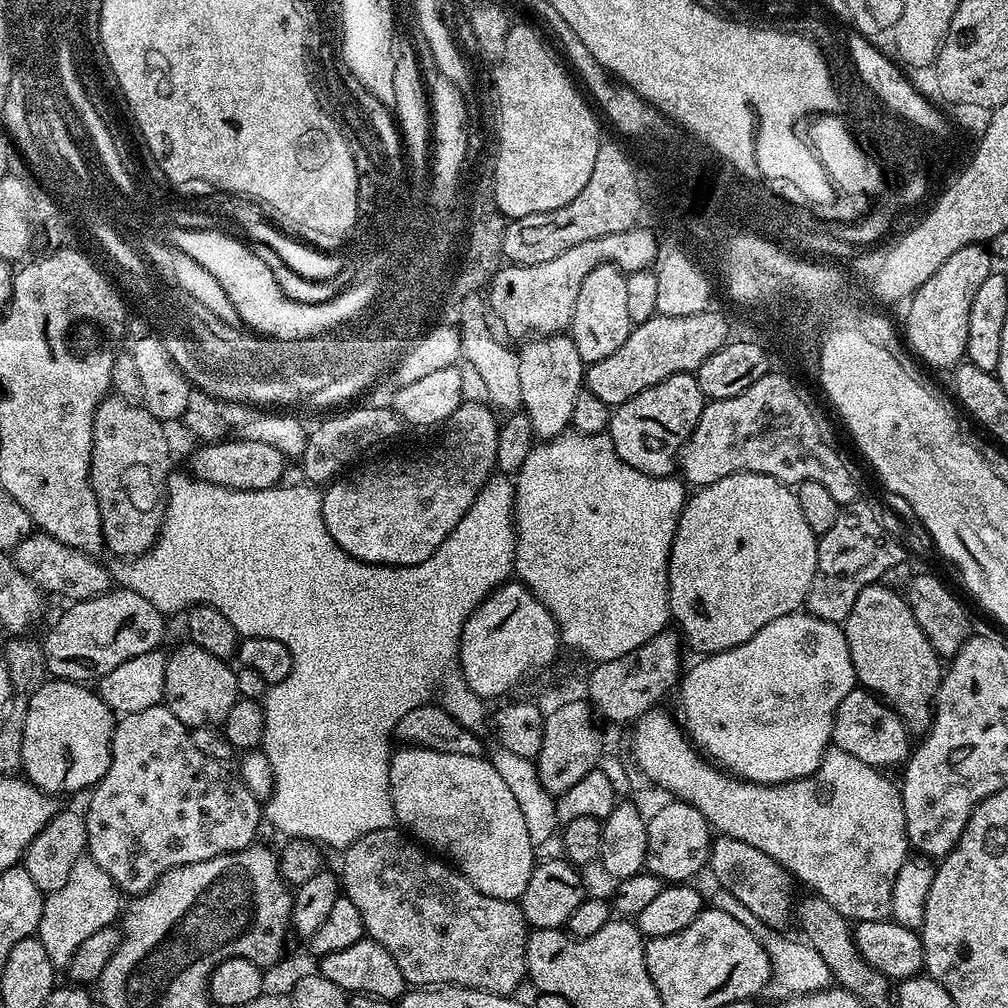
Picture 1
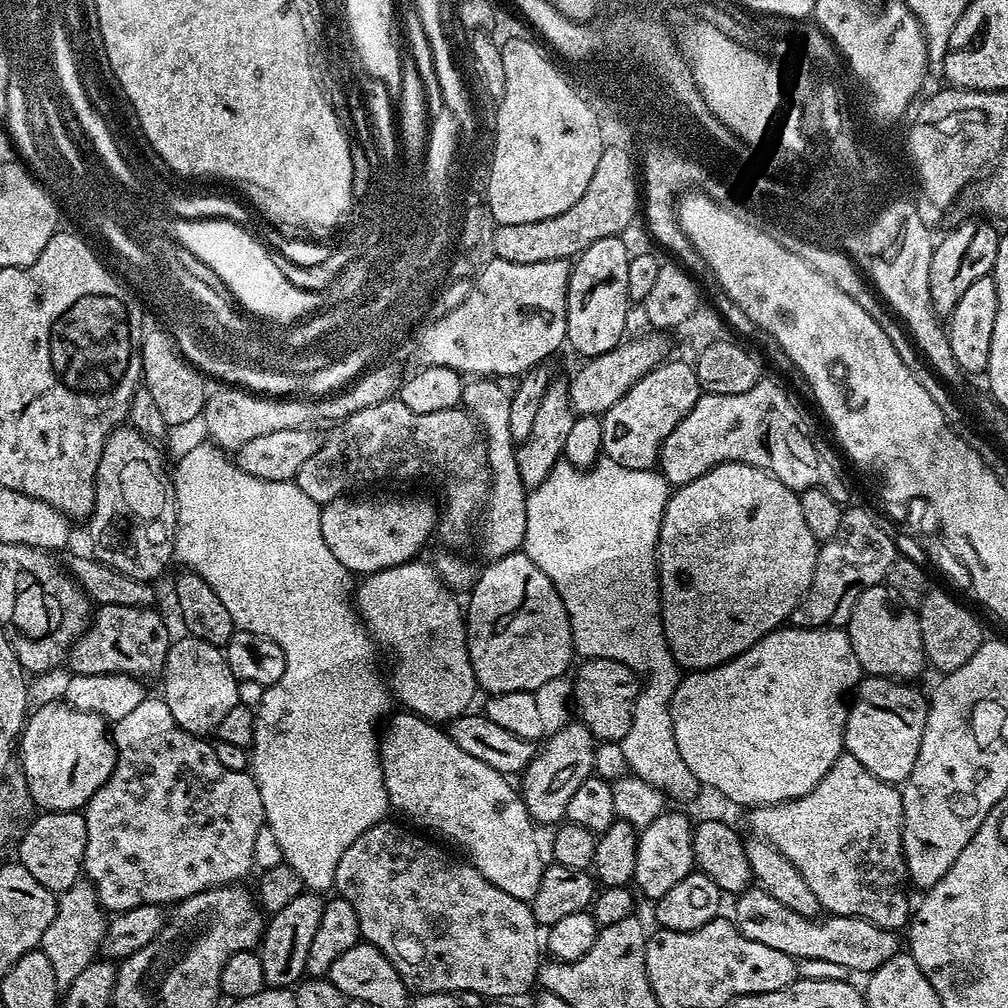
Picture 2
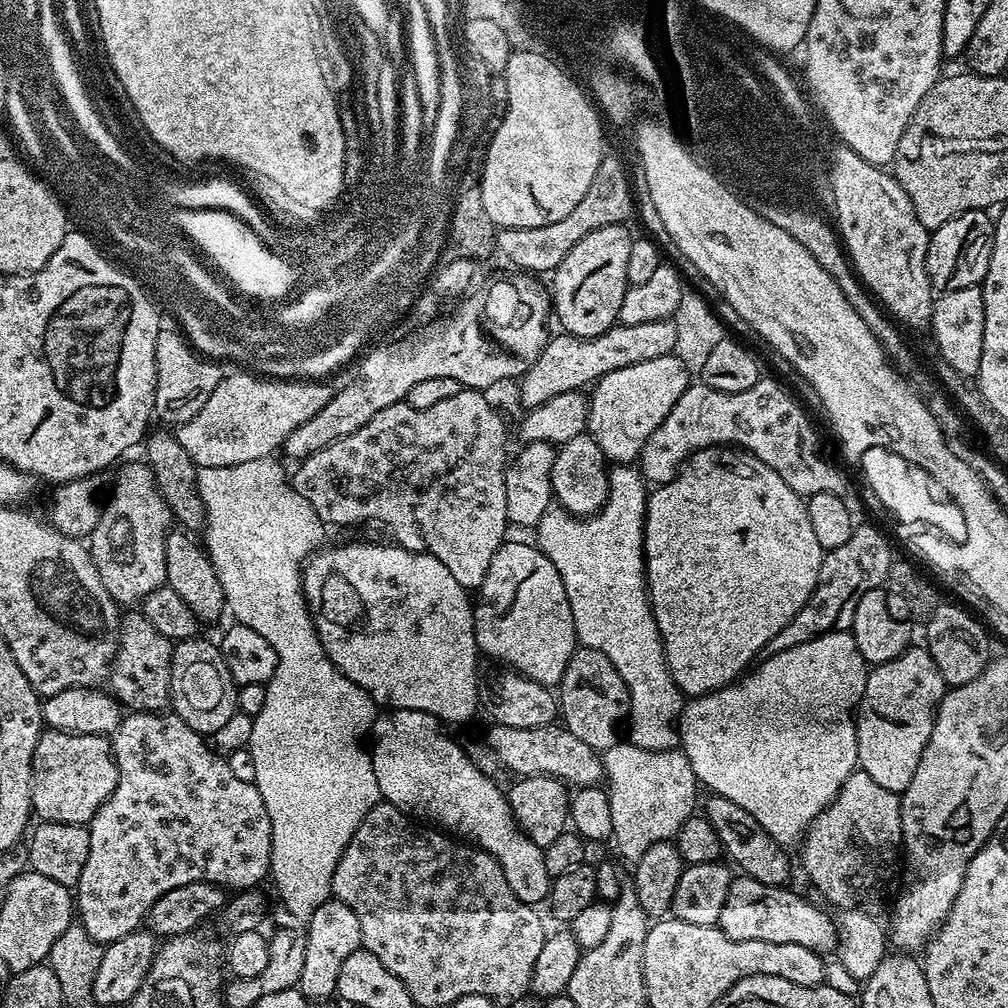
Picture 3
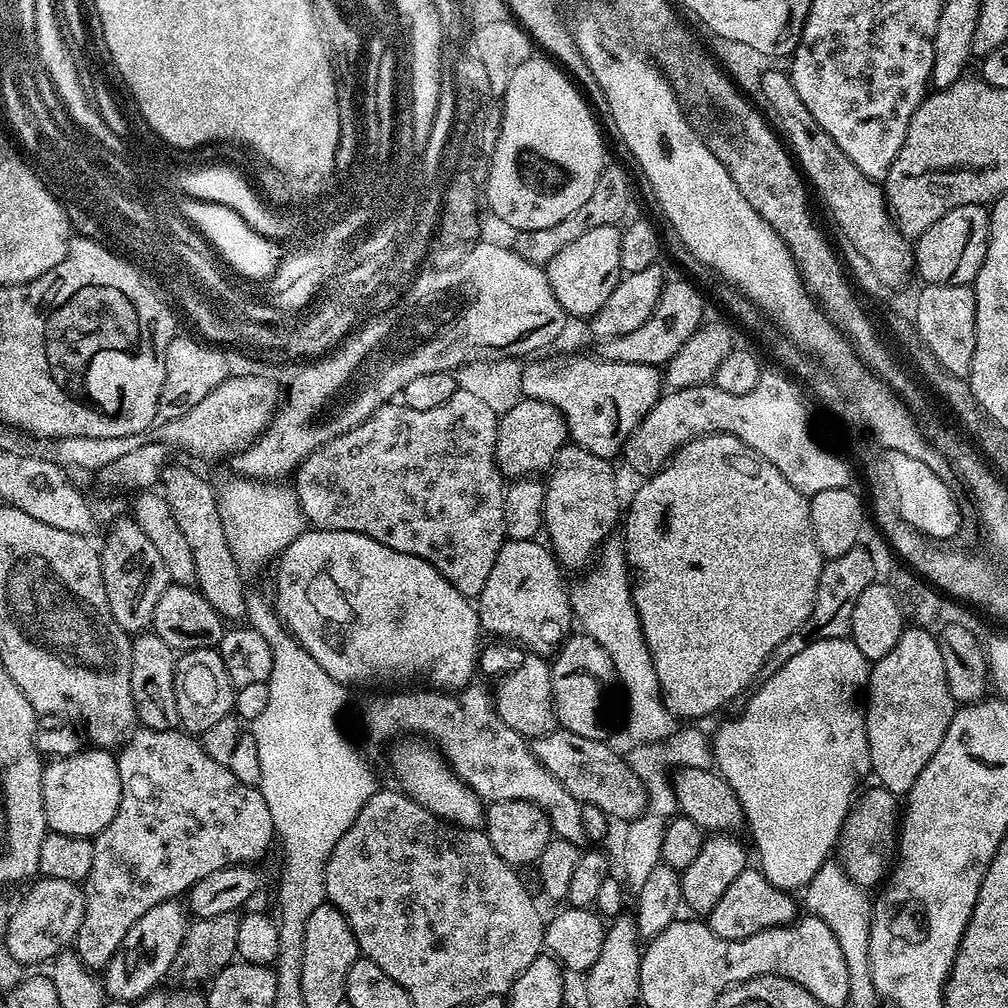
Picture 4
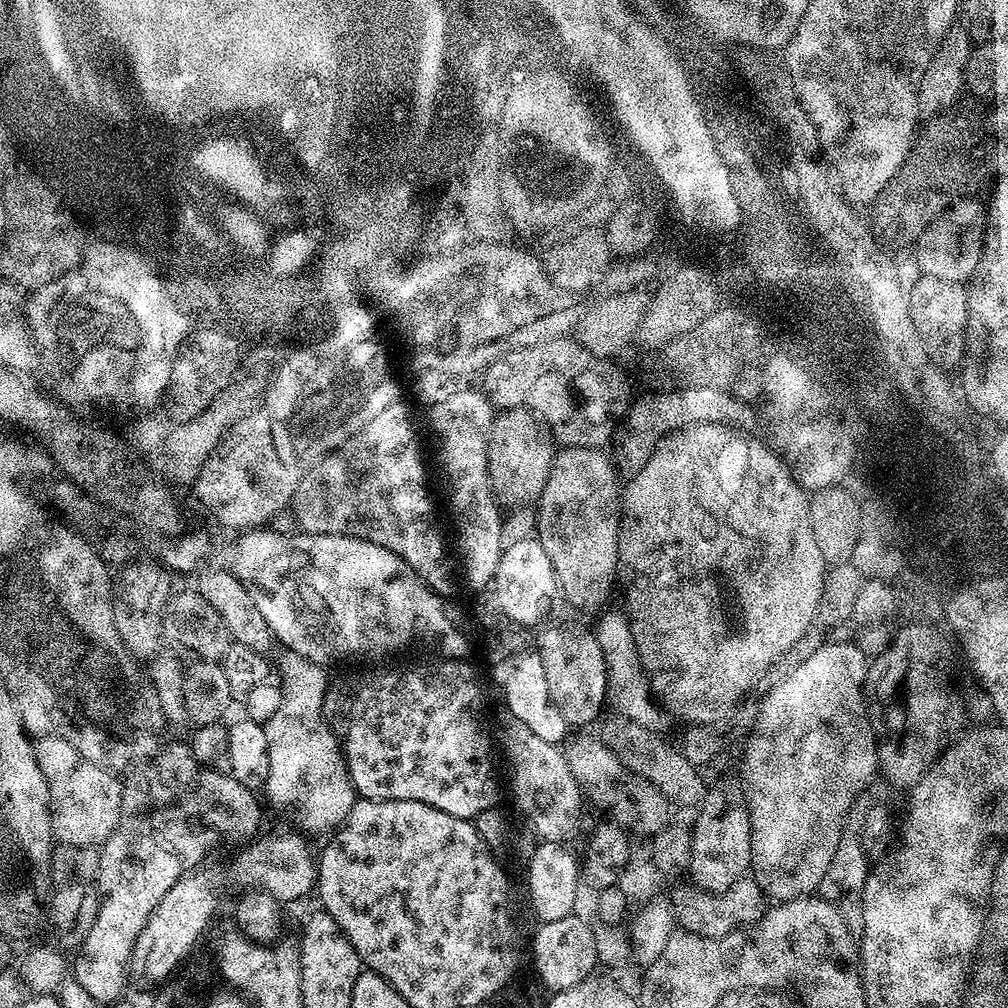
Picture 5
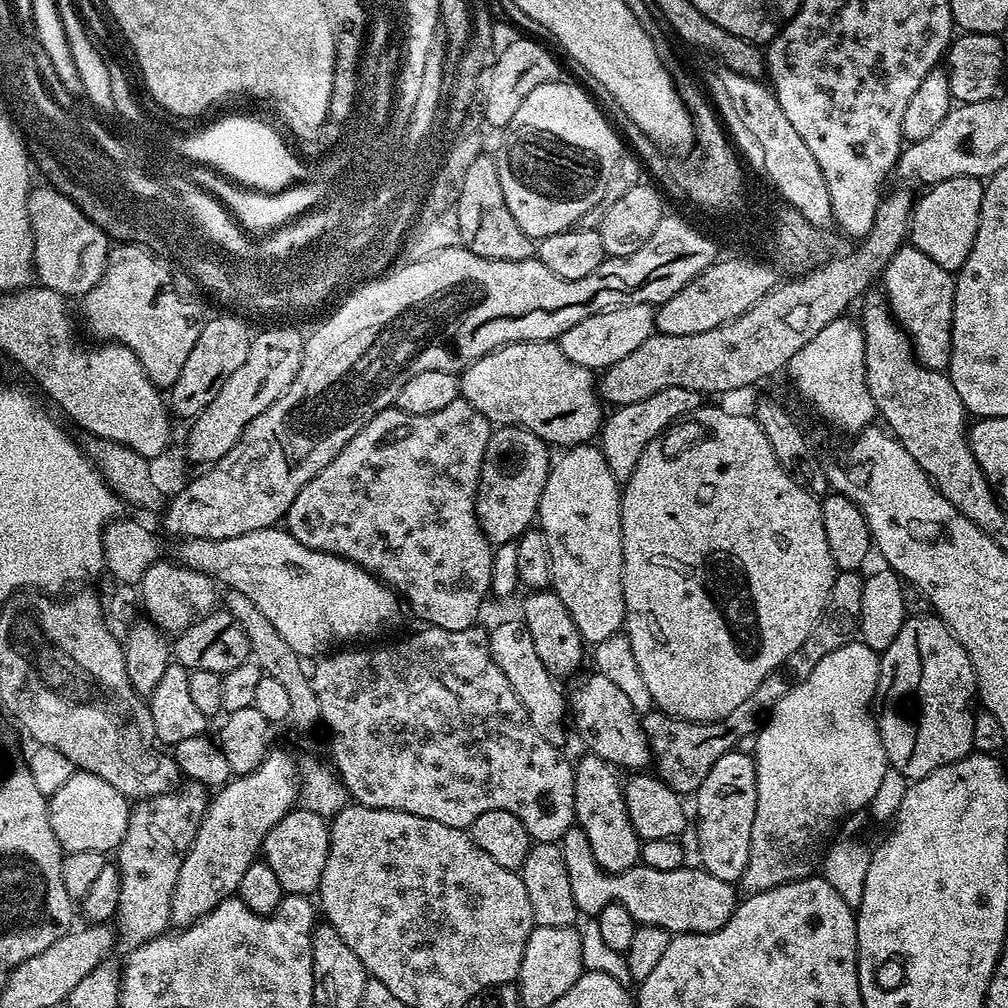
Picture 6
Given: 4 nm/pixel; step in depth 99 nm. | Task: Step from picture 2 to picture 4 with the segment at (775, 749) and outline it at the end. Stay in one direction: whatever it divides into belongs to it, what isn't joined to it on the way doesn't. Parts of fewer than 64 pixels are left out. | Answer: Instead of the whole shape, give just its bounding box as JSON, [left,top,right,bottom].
[711,638,872,892]

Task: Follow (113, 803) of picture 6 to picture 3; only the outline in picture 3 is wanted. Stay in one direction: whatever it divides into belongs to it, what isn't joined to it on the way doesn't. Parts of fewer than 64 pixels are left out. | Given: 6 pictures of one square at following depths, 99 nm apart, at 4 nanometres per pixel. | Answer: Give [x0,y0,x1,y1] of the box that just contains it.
[32,731,118,825]

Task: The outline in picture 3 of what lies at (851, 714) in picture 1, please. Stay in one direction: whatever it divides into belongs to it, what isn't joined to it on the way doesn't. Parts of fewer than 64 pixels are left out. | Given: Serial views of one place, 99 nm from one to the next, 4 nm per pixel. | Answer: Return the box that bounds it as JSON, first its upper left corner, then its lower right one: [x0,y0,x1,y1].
[856,646,946,794]

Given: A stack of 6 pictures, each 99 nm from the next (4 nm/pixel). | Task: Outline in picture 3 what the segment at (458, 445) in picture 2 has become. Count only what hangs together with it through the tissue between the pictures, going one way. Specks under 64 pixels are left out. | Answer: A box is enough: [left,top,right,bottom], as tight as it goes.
[290,387,510,590]

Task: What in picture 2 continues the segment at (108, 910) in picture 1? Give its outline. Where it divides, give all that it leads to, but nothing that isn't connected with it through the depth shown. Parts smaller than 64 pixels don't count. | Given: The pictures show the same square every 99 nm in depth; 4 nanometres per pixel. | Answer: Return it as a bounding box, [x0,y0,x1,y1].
[39,878,108,990]

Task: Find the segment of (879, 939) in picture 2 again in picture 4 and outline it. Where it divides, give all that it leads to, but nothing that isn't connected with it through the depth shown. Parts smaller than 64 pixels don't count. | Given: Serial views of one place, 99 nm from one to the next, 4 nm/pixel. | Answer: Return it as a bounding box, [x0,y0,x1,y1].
[706,867,797,940]

